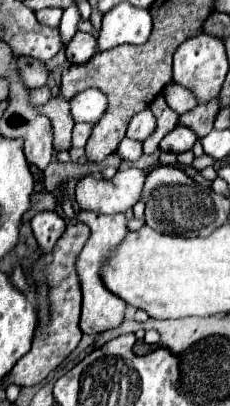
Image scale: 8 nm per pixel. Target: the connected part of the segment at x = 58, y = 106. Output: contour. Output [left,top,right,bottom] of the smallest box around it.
[36,95,74,151]

